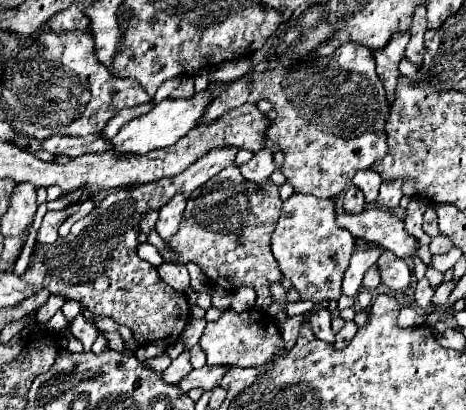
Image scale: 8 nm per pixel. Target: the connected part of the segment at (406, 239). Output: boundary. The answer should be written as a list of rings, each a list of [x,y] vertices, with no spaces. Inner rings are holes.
[[[368,209],[358,215],[338,213],[336,223],[354,237],[378,243],[398,257],[414,259],[418,255],[418,239],[404,229],[404,221],[386,209]]]

